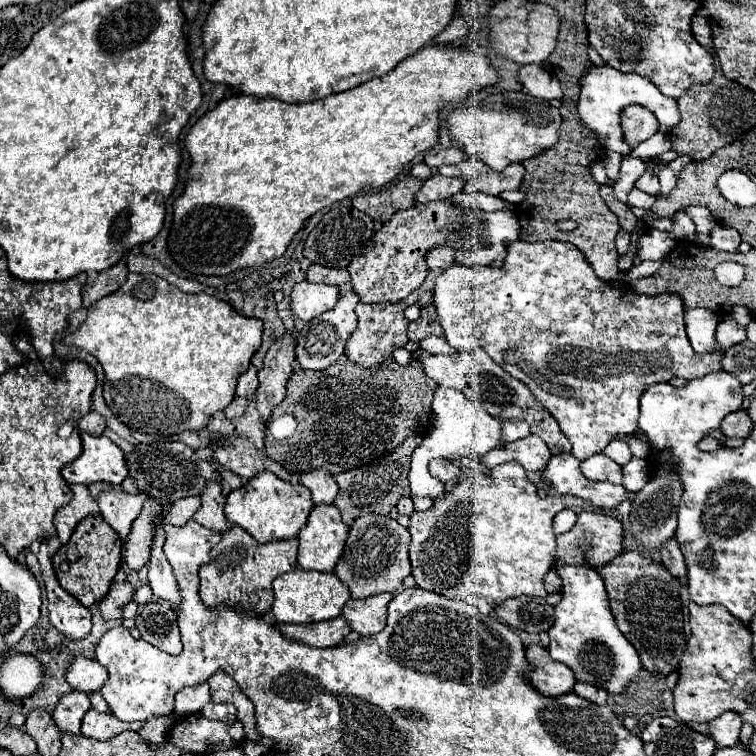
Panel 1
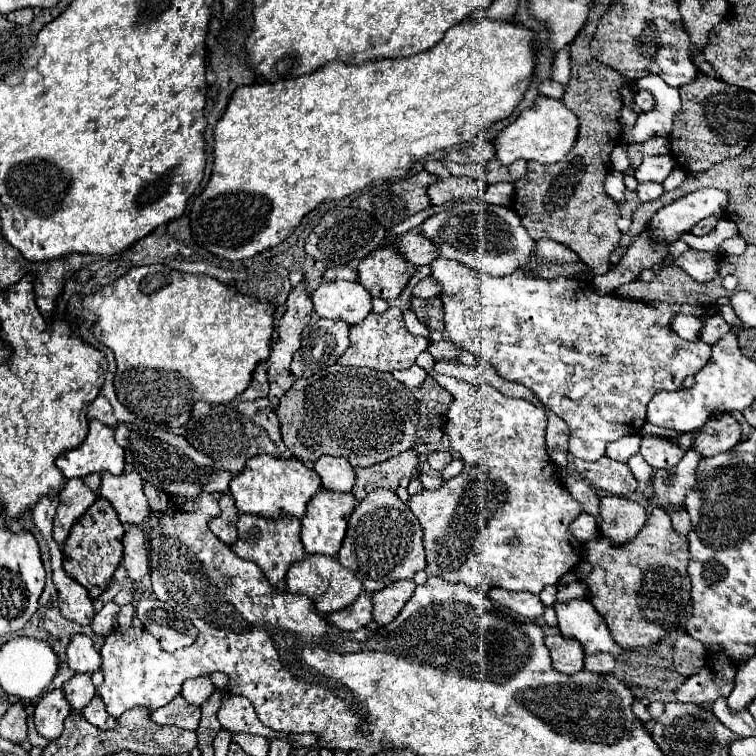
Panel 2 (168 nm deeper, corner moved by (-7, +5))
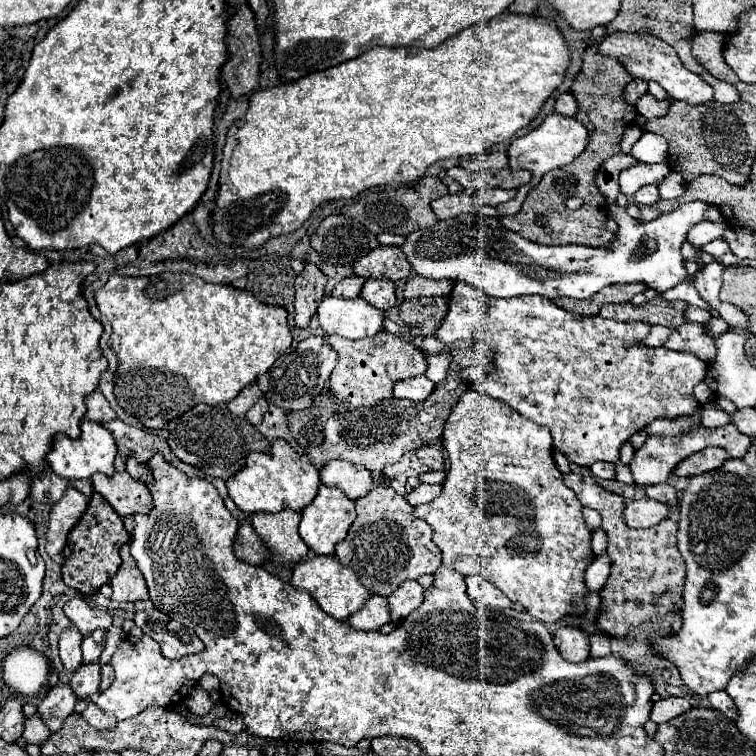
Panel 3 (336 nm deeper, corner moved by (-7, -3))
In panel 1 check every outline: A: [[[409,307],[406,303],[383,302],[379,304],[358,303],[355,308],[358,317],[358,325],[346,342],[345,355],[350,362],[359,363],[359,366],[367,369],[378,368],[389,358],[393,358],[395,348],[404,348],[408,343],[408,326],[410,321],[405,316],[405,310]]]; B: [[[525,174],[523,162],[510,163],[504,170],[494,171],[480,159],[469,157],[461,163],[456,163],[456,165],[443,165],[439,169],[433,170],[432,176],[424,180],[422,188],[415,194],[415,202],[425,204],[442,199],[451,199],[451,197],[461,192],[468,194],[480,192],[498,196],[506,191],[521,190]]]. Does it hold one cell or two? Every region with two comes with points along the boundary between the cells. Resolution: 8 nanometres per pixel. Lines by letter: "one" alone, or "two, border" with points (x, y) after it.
A: one
B: two, border (436, 171), (446, 176), (461, 178), (463, 180), (463, 191)

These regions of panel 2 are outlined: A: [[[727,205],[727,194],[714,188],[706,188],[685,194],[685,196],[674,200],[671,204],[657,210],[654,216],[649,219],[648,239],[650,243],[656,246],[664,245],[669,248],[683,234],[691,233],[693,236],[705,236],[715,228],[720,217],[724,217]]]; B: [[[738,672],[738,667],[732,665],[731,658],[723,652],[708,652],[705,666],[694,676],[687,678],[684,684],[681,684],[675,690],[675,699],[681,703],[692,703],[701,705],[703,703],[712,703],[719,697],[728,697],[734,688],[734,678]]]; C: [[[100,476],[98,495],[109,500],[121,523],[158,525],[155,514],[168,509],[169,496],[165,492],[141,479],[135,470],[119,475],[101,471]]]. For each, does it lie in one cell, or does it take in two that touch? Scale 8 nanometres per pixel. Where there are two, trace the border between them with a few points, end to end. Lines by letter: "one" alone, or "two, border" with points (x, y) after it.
A: two, border (719, 217), (703, 217), (690, 232)
B: one
C: two, border (144, 481), (142, 483), (142, 492), (149, 505), (150, 514), (148, 521)

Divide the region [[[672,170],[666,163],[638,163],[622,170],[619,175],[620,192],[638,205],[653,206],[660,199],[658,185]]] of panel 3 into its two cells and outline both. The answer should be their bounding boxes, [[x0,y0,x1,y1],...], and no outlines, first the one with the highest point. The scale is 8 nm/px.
[[619,163,672,199],[630,185,659,206]]

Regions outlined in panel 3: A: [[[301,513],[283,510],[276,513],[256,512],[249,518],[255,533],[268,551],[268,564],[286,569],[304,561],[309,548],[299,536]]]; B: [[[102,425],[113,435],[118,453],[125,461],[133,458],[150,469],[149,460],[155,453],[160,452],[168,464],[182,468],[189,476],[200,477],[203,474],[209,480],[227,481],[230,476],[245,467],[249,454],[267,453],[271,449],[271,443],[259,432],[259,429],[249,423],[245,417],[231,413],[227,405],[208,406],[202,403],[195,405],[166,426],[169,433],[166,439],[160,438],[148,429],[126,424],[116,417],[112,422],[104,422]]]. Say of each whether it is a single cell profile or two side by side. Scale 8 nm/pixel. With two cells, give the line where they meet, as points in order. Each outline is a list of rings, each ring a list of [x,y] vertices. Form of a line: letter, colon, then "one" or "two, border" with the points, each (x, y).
A: one
B: two, border (166, 438), (171, 451), (182, 462), (196, 467), (201, 474)

